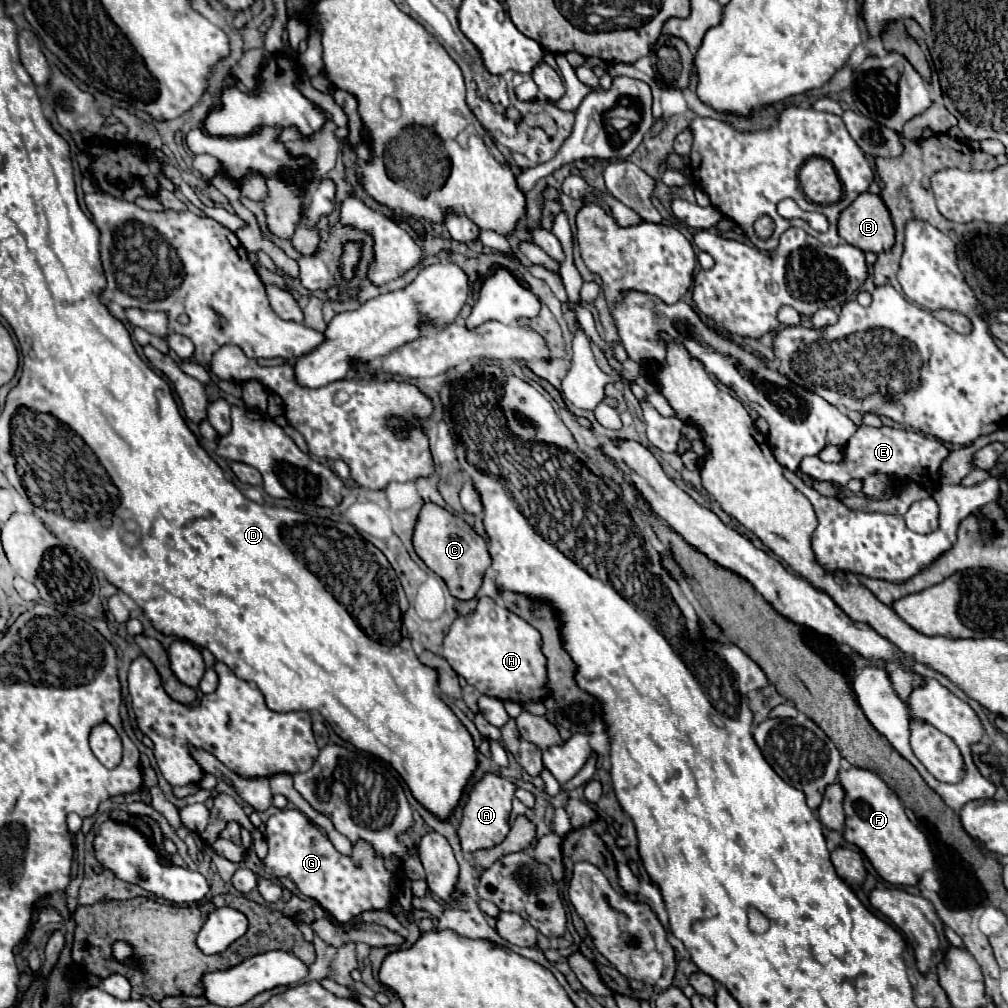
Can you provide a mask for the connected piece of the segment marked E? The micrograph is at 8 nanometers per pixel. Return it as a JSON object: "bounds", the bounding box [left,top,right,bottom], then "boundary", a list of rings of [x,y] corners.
{"bounds":[800,426,950,498],"boundary":[[[860,426],[854,436],[848,440],[844,448],[844,458],[840,462],[826,464],[818,456],[806,456],[800,462],[800,470],[814,480],[832,482],[836,486],[846,486],[850,480],[862,480],[862,494],[868,498],[886,498],[888,482],[896,482],[898,486],[906,482],[916,482],[928,490],[938,488],[940,484],[940,464],[946,460],[950,450],[936,438],[928,438],[914,430],[902,428],[872,428]]]}

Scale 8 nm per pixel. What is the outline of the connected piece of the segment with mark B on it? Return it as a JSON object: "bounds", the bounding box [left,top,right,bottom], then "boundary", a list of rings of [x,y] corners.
{"bounds":[838,192,896,252],"boundary":[[[864,192],[838,220],[840,236],[864,252],[888,252],[896,242],[894,222],[880,196]]]}

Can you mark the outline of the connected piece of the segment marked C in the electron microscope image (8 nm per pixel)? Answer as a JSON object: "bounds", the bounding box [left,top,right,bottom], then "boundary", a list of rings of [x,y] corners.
{"bounds":[412,502,492,600],"boundary":[[[428,502],[422,506],[416,528],[414,528],[412,544],[416,554],[424,560],[424,564],[430,570],[434,570],[446,582],[452,596],[460,600],[474,598],[474,594],[478,592],[482,584],[482,576],[486,568],[492,564],[486,540],[478,536],[474,528],[468,526],[460,516],[448,512],[446,508],[434,502]]]}

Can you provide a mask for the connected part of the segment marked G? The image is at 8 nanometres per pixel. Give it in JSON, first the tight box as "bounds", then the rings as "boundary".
{"bounds":[264,808,400,924],"boundary":[[[284,808],[272,814],[266,822],[264,838],[268,842],[268,856],[264,858],[266,872],[276,878],[290,878],[304,896],[314,898],[340,924],[346,924],[368,910],[390,910],[390,906],[396,902],[396,894],[400,890],[396,882],[400,884],[400,880],[386,868],[384,858],[366,840],[358,840],[350,856],[340,856],[326,834],[322,834],[320,828],[314,826],[298,808]]]}

